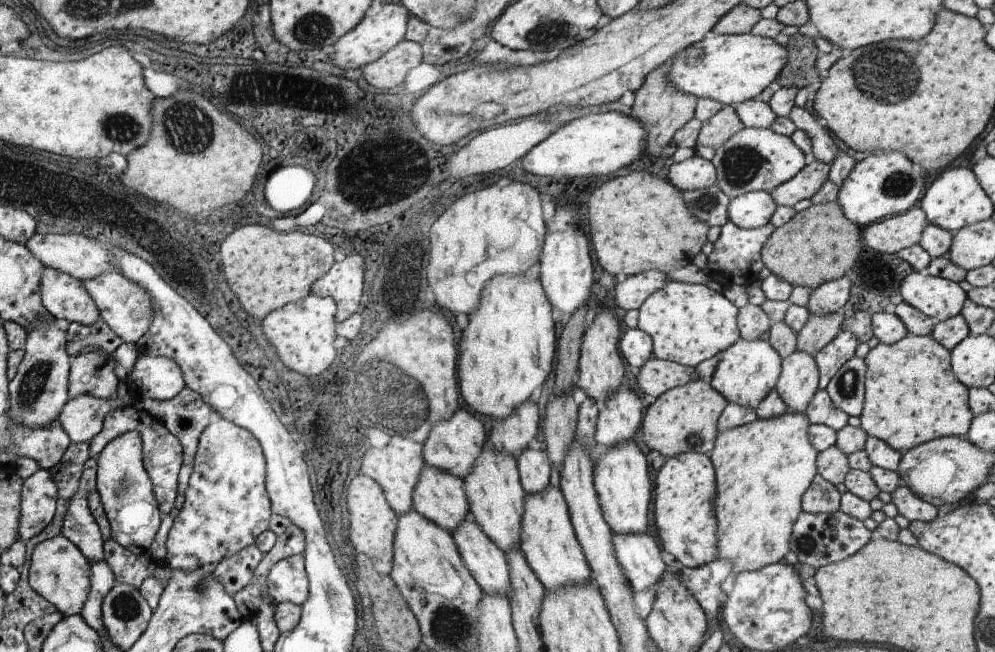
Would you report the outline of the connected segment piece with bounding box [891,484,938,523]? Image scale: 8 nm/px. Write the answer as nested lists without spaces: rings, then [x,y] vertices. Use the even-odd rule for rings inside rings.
[[[898,485],[891,493],[891,502],[896,506],[898,514],[902,514],[910,523],[912,521],[930,522],[937,517],[938,507],[916,496],[908,486]]]

